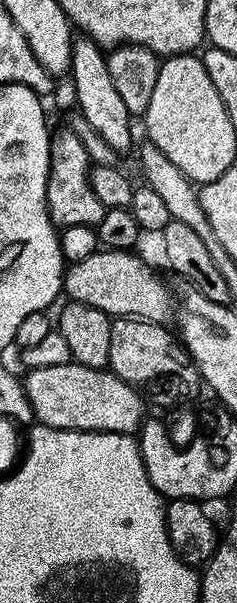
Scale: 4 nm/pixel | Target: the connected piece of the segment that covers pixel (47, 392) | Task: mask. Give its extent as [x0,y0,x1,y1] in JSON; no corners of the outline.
[23,360,142,436]

